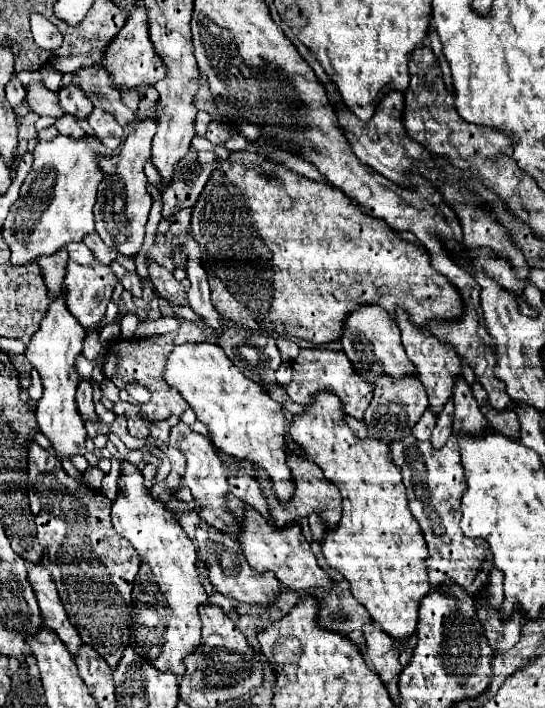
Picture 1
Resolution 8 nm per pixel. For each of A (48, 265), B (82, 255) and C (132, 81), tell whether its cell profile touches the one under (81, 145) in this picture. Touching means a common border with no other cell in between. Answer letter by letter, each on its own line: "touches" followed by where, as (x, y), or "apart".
A: touches (51, 253)
B: touches (72, 241)
C: apart

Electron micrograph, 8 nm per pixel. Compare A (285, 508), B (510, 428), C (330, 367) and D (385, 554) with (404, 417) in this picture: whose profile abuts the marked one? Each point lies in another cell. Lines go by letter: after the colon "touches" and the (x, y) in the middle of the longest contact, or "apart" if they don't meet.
A: apart
B: apart
C: touches (369, 401)
D: touches (378, 439)

